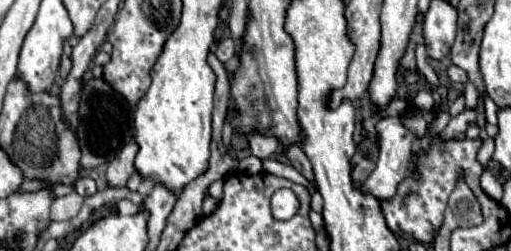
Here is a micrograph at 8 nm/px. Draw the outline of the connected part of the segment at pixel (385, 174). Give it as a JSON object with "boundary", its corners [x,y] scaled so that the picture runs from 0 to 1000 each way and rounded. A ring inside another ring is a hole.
{"boundary":[[[748,470],[736,518],[744,534],[744,629],[736,677],[712,725],[708,765],[740,797],[767,797],[779,733],[802,685],[814,542],[787,502],[783,470]]]}

